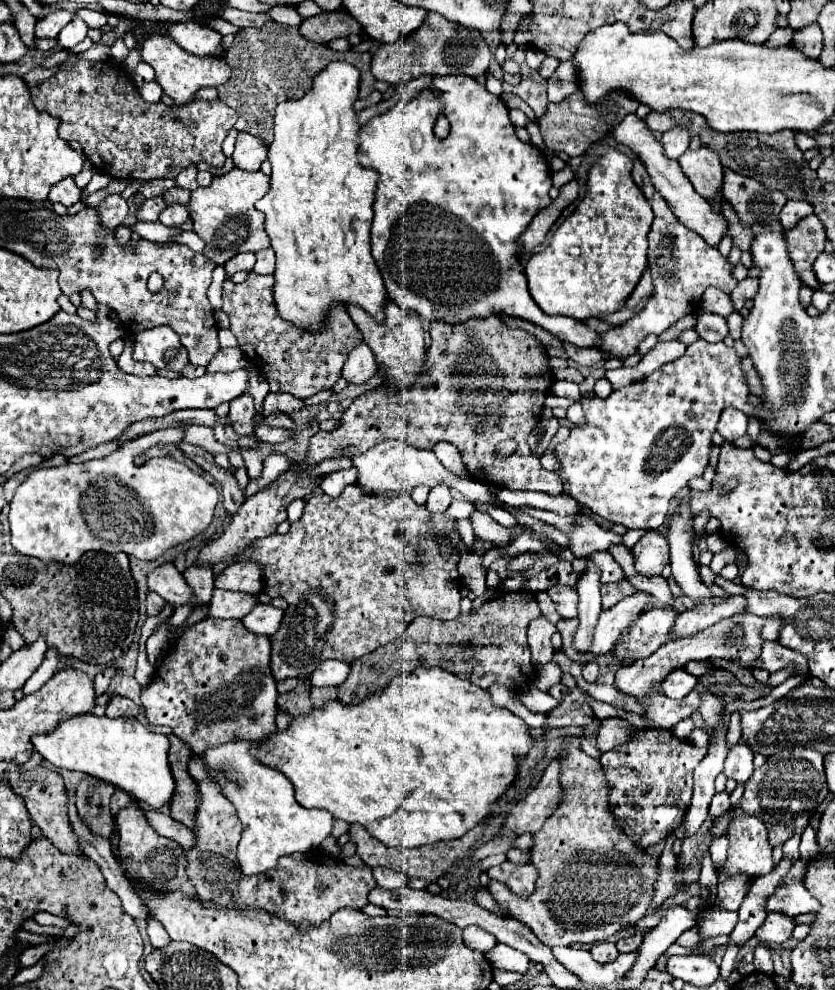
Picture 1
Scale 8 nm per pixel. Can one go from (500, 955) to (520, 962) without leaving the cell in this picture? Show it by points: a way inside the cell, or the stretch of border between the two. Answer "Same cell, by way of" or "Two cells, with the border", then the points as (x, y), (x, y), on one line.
Same cell, by way of (510, 960)

